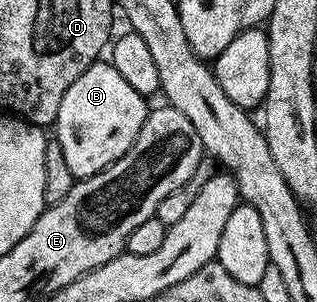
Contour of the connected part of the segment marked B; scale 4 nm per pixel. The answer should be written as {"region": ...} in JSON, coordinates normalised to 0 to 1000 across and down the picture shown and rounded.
{"region":[[[353,205],[300,209],[274,232],[262,232],[262,245],[237,258],[237,272],[224,272],[211,311],[199,311],[199,338],[186,338],[174,457],[186,483],[199,483],[199,523],[208,526],[233,589],[312,576],[328,556],[350,550],[375,523],[388,523],[388,510],[401,510],[401,497],[426,470],[451,404],[476,368],[473,348],[457,344],[467,344],[461,321],[445,318],[438,298],[423,298],[404,278],[388,245],[363,232]]]}

